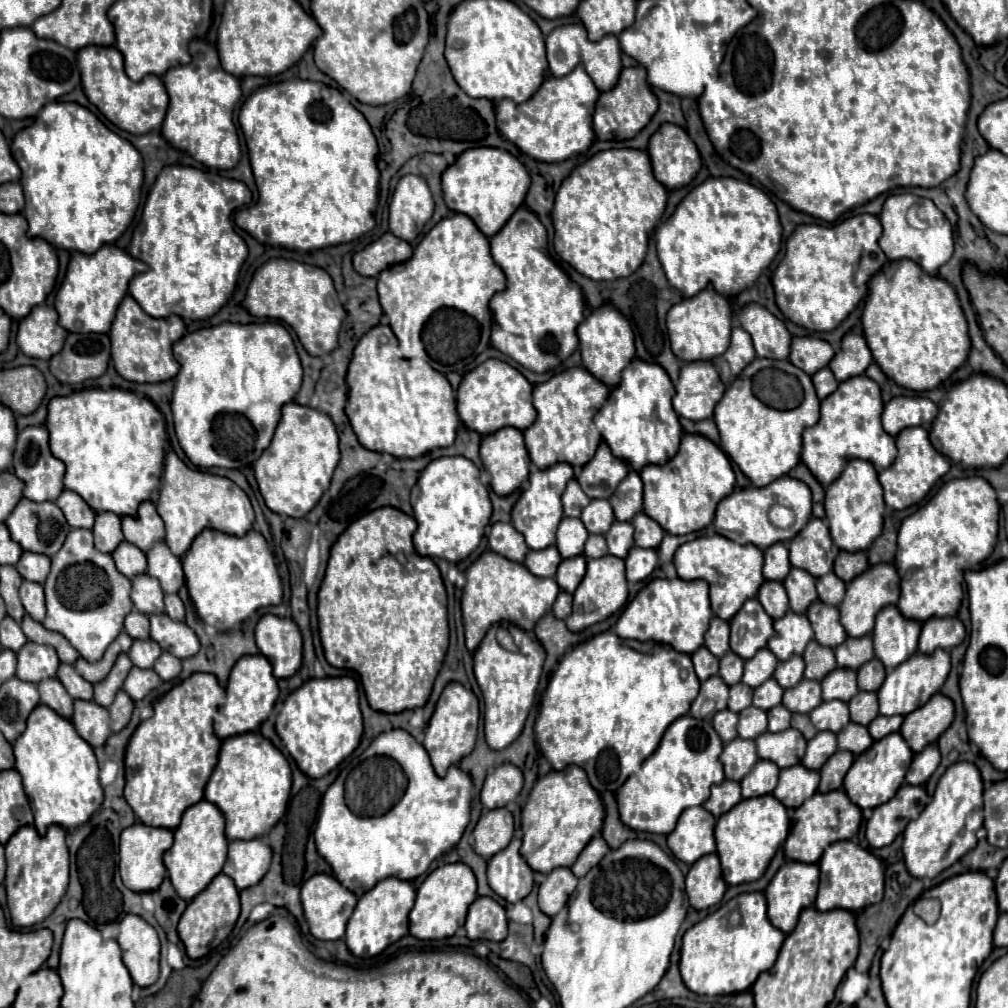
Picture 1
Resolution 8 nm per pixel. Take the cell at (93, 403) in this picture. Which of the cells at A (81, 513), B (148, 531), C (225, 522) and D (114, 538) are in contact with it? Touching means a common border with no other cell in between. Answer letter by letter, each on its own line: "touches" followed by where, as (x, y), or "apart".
A: touches (82, 498)
B: touches (137, 508)
C: touches (162, 472)
D: touches (111, 512)

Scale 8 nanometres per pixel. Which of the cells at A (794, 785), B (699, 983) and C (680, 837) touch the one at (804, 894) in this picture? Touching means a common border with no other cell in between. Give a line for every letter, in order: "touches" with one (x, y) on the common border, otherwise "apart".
A: apart
B: touches (769, 918)
C: apart

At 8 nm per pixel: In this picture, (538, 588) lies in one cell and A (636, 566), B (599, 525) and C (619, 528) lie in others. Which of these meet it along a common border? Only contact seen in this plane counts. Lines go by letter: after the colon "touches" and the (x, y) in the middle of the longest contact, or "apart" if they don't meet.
A: apart
B: apart
C: apart

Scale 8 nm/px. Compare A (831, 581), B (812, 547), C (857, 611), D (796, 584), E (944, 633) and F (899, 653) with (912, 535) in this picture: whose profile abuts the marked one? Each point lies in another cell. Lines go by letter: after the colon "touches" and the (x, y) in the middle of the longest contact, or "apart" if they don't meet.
A: apart
B: apart
C: touches (899, 582)
D: apart
E: touches (938, 615)
F: touches (905, 615)

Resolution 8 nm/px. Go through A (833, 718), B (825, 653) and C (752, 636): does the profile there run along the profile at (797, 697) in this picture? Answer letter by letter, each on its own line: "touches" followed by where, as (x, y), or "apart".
A: touches (816, 706)
B: touches (812, 678)
C: apart

